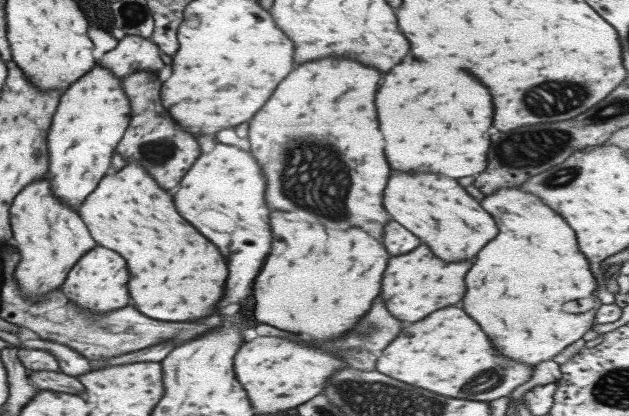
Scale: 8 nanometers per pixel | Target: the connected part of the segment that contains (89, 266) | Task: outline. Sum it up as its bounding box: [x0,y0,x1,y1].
[60,247,129,315]

